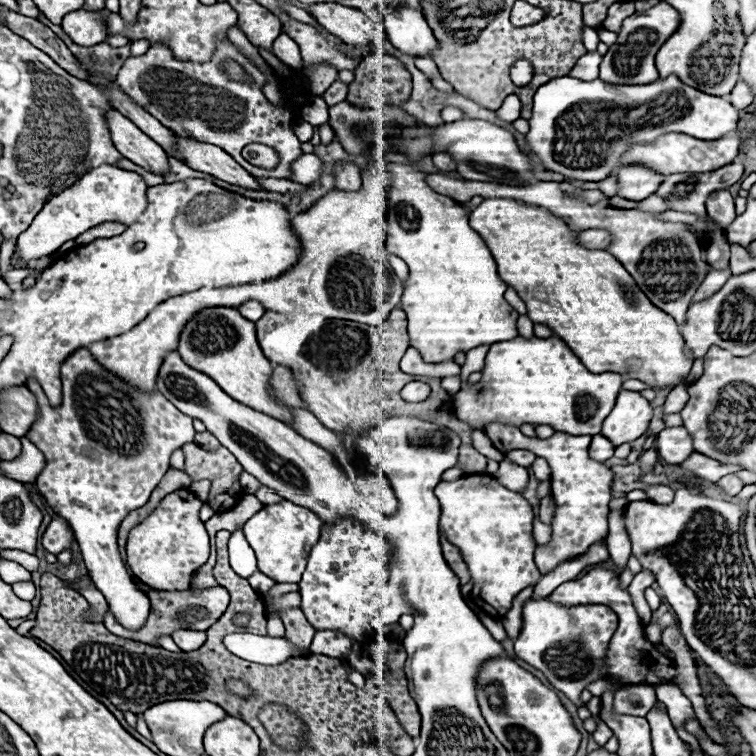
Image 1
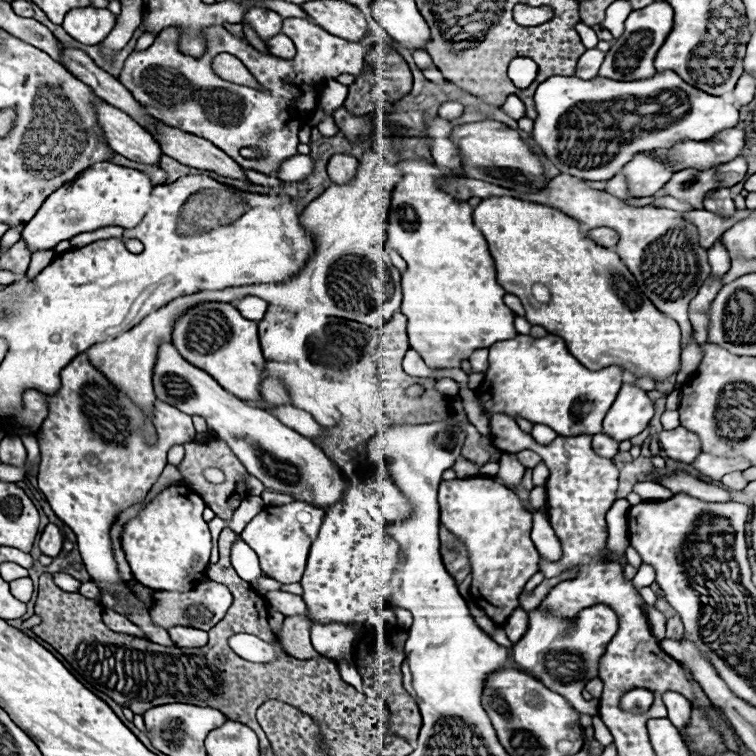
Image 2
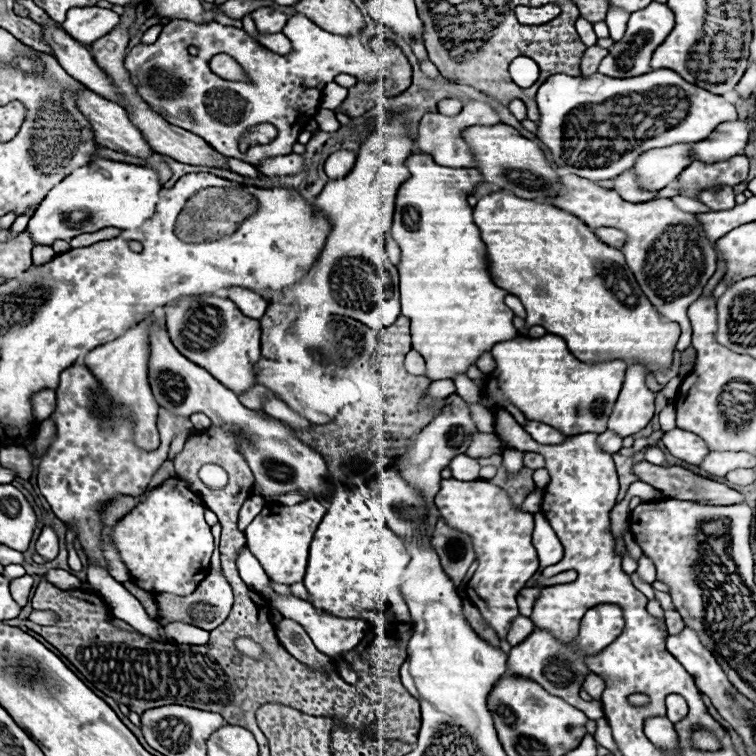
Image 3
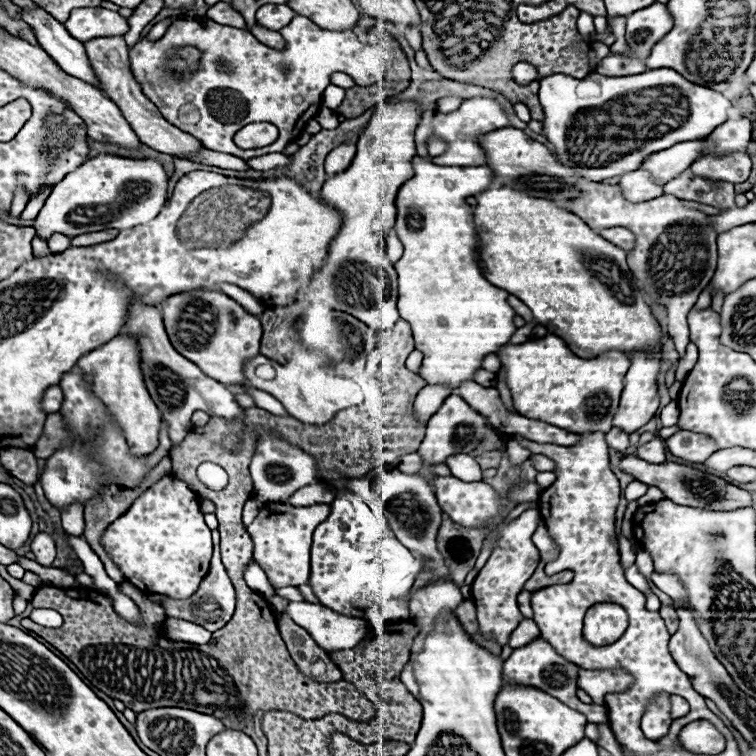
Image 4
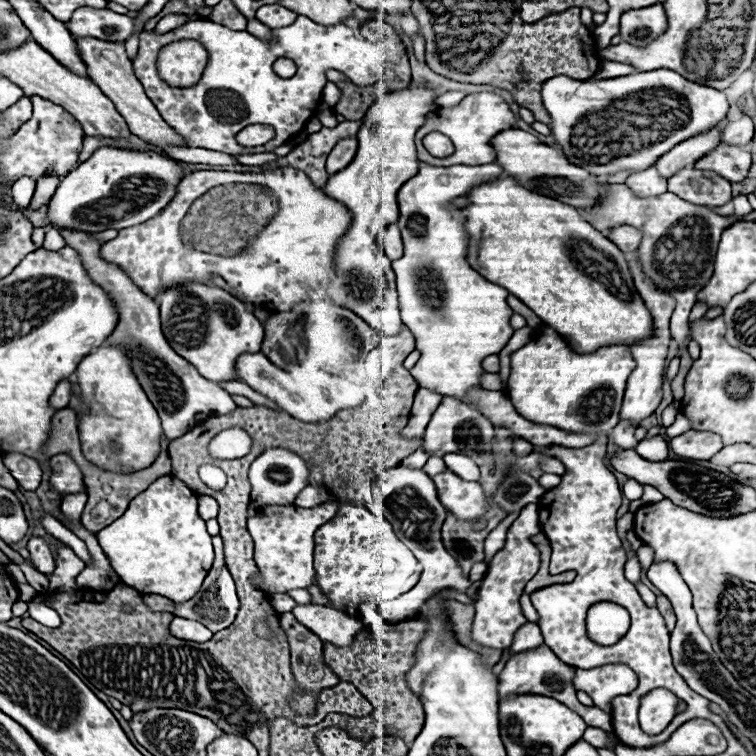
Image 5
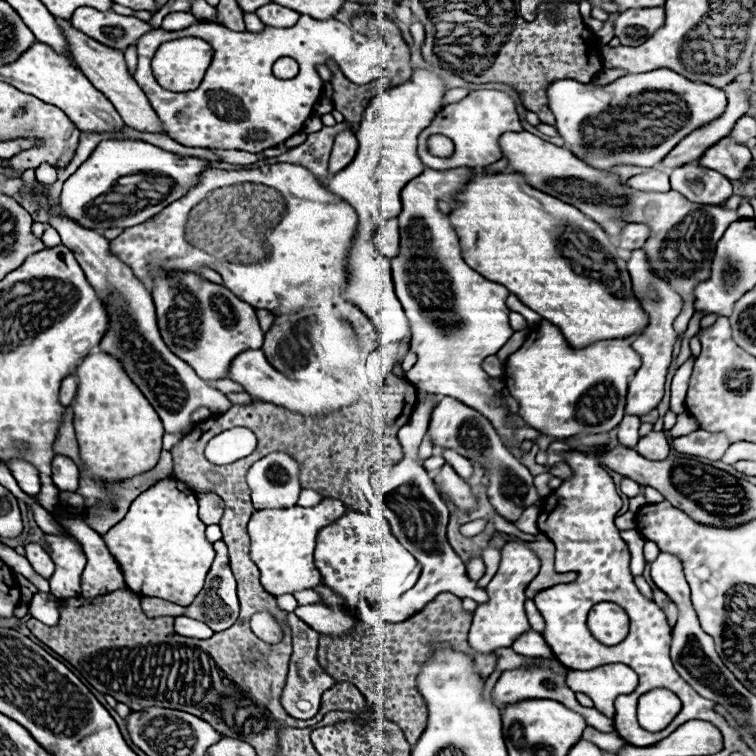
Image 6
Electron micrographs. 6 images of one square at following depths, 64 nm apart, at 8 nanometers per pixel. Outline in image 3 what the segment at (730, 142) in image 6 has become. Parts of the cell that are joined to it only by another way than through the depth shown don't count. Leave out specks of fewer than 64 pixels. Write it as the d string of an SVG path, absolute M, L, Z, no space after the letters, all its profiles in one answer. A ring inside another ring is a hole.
M744 154L734 156L724 162L698 162L694 160L680 176L678 180L682 182L680 194L688 198L696 198L696 194L702 188L710 188L710 184L730 184L736 186L744 182L748 176L748 158Z

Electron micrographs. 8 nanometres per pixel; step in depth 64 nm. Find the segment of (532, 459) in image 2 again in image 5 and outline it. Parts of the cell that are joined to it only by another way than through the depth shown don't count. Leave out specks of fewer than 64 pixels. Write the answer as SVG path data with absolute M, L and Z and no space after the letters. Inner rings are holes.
M552 458L552 460L542 460L540 464L542 464L542 470L548 472L548 474L558 474L558 476L562 476L562 474L566 472L564 464L562 464L560 460L556 460L556 458Z

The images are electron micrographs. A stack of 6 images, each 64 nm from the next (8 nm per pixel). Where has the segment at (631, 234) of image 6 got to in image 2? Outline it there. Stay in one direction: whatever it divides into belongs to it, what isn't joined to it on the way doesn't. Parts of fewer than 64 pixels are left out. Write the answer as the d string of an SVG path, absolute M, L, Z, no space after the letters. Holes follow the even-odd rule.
M594 228L588 234L596 244L606 248L614 248L618 244L618 232L614 232L612 228Z

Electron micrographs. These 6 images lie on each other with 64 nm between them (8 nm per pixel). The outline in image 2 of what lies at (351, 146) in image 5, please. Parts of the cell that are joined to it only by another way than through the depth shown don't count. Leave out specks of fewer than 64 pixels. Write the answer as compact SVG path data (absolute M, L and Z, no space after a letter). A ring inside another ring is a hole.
M334 154L328 162L328 176L336 184L346 184L354 178L358 170L358 160L348 154Z

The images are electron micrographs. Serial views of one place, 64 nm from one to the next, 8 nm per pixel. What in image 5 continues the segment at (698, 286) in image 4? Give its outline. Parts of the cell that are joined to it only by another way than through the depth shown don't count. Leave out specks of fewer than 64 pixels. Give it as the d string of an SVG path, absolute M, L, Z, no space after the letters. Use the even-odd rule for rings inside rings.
M612 184L612 186L606 186L606 190L608 192L598 200L594 210L582 212L582 216L590 224L594 224L594 228L598 230L616 228L618 224L634 224L636 228L642 228L644 238L638 248L638 260L642 264L642 272L650 280L654 280L654 284L658 284L664 292L670 292L676 298L676 310L670 320L670 332L672 332L672 338L679 344L682 357L680 370L671 382L671 389L673 405L680 410L684 396L685 377L693 363L687 348L683 345L684 338L690 329L690 310L696 304L696 294L704 288L704 284L712 276L718 240L724 228L730 226L730 216L720 216L708 206L690 204L672 192L666 192L660 196L638 198L624 184ZM658 256L662 260L658 260Z

